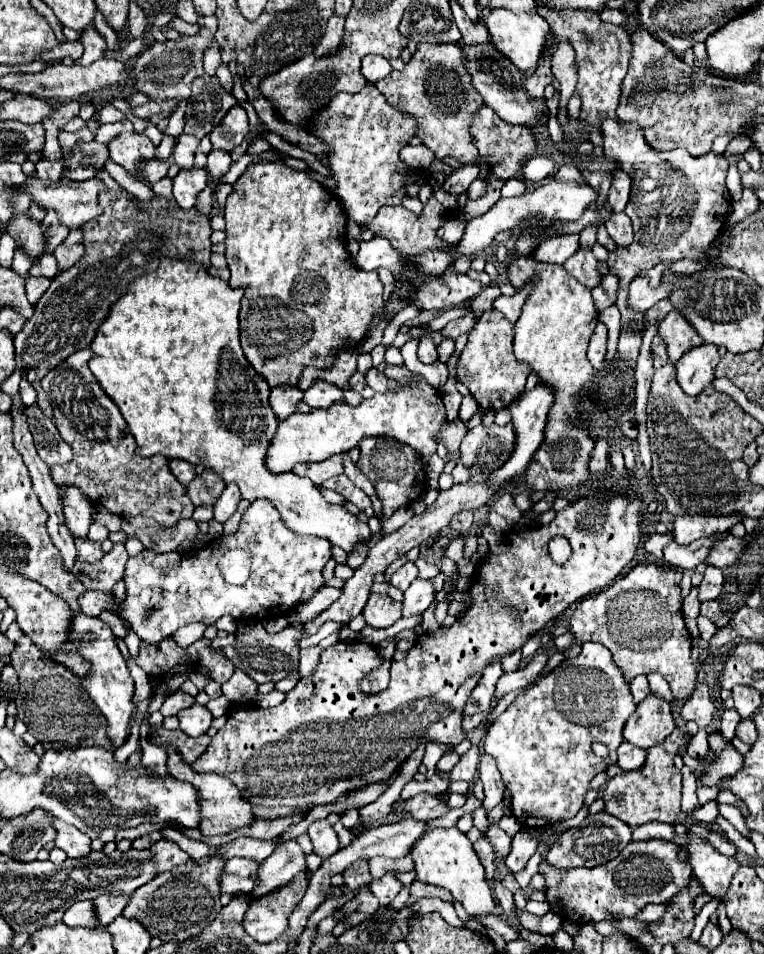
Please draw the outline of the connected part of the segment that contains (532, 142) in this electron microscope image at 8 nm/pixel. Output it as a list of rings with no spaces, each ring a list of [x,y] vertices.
[[[482,105],[478,109],[478,113],[472,117],[470,135],[472,135],[472,141],[478,149],[478,153],[480,153],[480,159],[486,165],[502,163],[502,167],[492,167],[492,173],[498,175],[500,179],[516,177],[516,173],[520,173],[520,169],[524,167],[524,161],[528,161],[536,151],[536,139],[528,127],[502,121],[500,117],[496,117],[494,109],[488,109],[488,105]]]

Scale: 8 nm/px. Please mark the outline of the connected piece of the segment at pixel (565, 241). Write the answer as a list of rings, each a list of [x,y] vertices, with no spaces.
[[[556,235],[550,239],[542,239],[534,257],[542,263],[562,265],[568,257],[572,257],[580,249],[580,235]]]

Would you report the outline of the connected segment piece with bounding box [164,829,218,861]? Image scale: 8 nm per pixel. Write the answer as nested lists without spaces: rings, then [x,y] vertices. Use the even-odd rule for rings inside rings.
[[[164,829],[164,835],[166,835],[166,839],[178,843],[178,847],[182,847],[194,861],[198,861],[198,859],[202,859],[202,857],[210,857],[210,855],[214,857],[214,853],[216,853],[216,849],[218,849],[218,847],[210,847],[208,843],[188,839],[186,835],[178,833],[176,829]]]

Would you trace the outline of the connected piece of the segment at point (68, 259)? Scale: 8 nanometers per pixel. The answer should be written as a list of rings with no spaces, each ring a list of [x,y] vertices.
[[[72,229],[70,235],[56,247],[54,251],[60,271],[72,267],[82,255],[84,255],[84,245],[82,245],[82,229]]]

